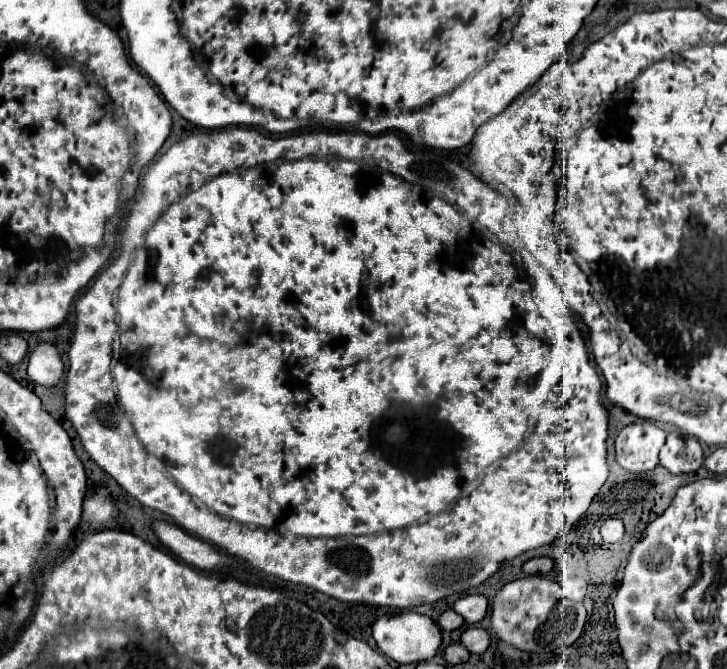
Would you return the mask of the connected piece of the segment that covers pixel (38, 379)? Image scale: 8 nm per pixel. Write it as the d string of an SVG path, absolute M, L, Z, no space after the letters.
M37 343L33 353L29 355L29 369L31 381L51 387L61 381L63 375L63 361L59 349L53 343Z

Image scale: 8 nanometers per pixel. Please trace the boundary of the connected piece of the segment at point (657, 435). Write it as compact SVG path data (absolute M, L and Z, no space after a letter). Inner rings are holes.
M637 421L621 429L615 439L617 463L631 473L649 473L659 465L665 431L653 421Z

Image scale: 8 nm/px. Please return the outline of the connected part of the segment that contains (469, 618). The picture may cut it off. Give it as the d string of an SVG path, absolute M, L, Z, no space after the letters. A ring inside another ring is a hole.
M465 595L455 601L453 609L465 619L465 623L475 625L487 613L487 599L483 595Z

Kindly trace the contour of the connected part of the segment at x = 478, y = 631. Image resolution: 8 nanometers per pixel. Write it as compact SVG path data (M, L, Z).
M467 627L461 637L459 637L459 643L463 643L469 653L485 653L485 649L489 647L491 639L489 639L489 633L481 627Z

